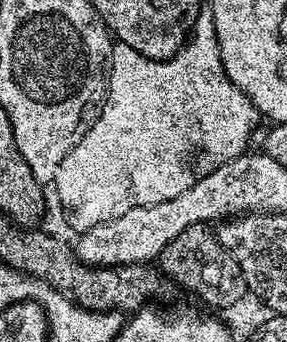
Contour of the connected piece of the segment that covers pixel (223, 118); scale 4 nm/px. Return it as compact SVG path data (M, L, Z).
M203 17L188 35L188 42L171 59L155 61L136 53L128 45L115 42L111 49L109 86L105 103L90 131L60 162L52 182L62 207L70 211L75 232L92 229L92 225L112 221L128 209L156 205L172 197L180 197L194 184L196 177L215 171L220 165L243 154L250 134L260 122L251 99L230 80L220 59L214 20Z

